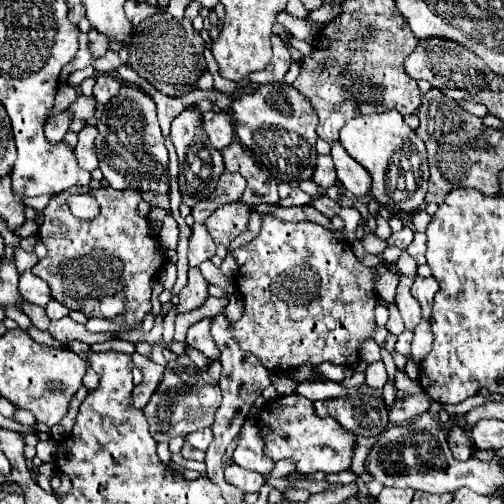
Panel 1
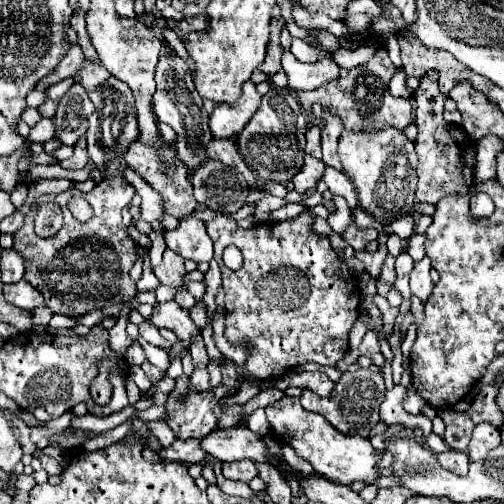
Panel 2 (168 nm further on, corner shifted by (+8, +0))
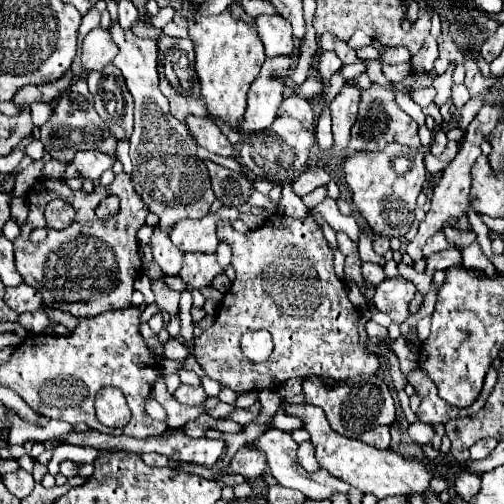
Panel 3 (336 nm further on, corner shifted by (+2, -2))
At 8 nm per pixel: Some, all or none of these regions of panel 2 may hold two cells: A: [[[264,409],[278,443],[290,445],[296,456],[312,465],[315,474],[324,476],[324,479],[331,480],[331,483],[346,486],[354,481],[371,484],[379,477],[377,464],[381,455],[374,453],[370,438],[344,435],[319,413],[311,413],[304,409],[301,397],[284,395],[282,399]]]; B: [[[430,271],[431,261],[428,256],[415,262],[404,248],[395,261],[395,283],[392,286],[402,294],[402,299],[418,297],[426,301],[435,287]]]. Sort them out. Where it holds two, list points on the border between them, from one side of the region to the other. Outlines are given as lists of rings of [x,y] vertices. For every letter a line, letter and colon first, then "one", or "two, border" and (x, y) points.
A: one
B: two, border (414, 261), (408, 277), (409, 289), (413, 296)

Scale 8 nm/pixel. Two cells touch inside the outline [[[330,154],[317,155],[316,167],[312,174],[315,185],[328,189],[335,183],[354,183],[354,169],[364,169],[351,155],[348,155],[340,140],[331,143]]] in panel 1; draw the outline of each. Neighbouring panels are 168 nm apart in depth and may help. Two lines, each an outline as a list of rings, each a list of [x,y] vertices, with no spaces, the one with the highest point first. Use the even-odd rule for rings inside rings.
[[[340,140],[331,143],[331,147],[332,150],[329,155],[332,156],[332,162],[334,162],[337,182],[340,182],[342,185],[354,183],[354,169],[364,169],[364,167],[356,162],[351,155],[348,155]]]
[[[317,155],[316,167],[312,174],[312,181],[315,185],[328,189],[337,183],[336,169],[332,156],[330,155]]]

